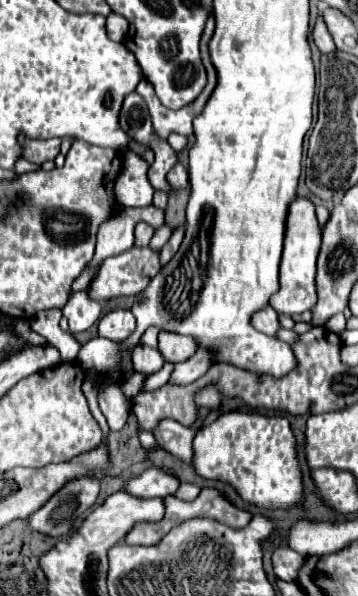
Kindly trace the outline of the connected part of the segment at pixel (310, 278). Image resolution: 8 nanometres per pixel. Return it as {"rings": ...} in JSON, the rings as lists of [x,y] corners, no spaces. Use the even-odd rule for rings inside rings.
{"rings":[[[296,197],[288,205],[288,217],[286,217],[286,233],[284,233],[284,249],[282,249],[282,261],[280,261],[280,289],[270,297],[270,305],[284,315],[304,313],[316,305],[316,257],[320,249],[320,237],[322,229],[316,219],[314,203],[306,197]]]}

